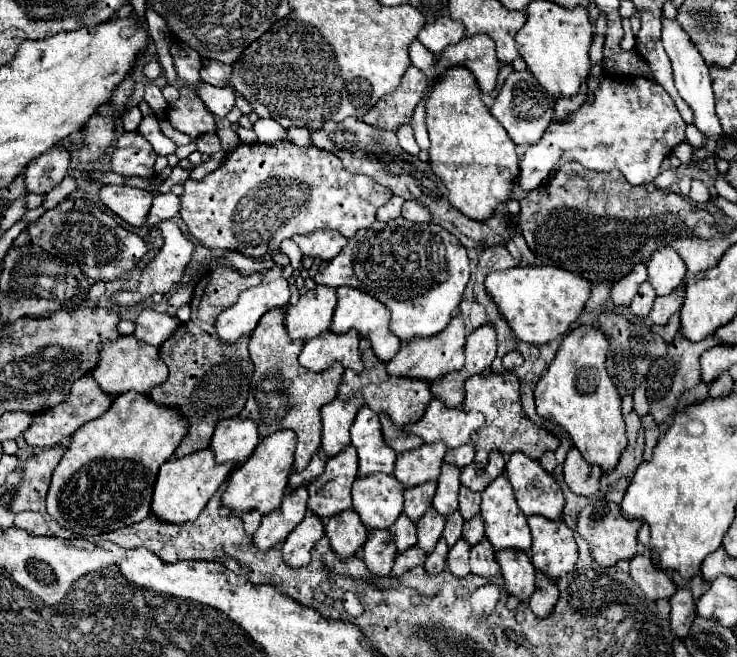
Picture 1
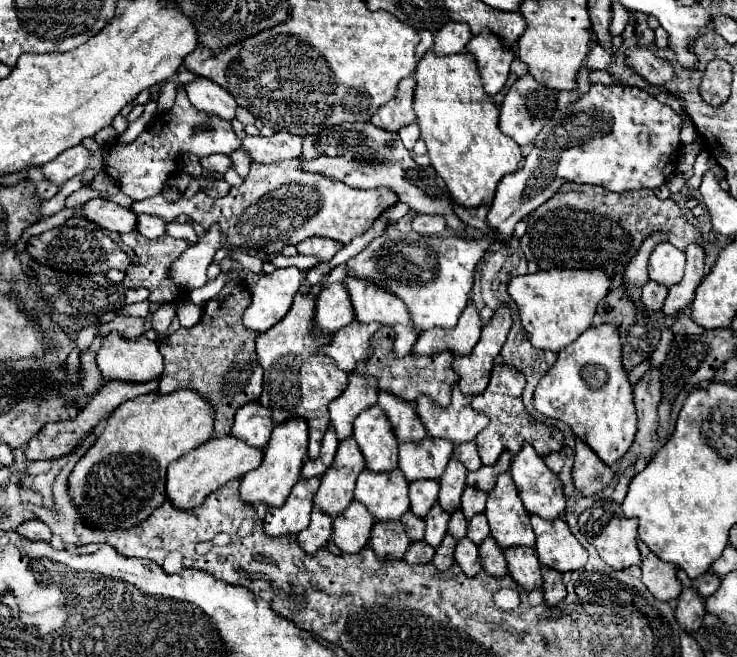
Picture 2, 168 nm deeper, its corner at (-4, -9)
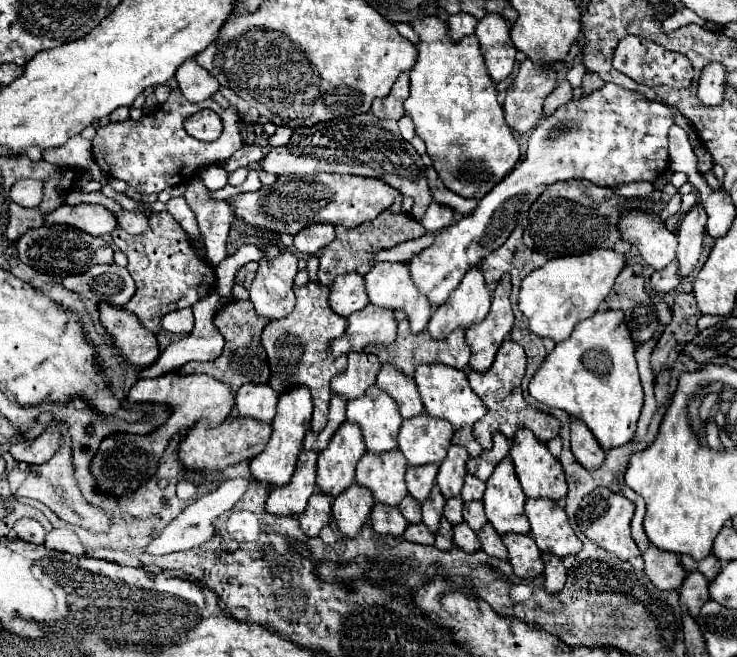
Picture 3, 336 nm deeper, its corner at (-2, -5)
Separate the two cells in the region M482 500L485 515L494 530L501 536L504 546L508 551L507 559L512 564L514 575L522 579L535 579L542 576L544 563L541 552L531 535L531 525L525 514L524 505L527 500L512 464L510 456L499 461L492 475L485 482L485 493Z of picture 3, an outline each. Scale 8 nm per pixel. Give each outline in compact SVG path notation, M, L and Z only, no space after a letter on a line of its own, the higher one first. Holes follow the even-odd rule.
M510 456L499 461L485 482L482 500L485 515L498 535L507 533L531 534L531 525L525 514L527 500Z
M507 533L501 538L508 551L507 559L512 564L514 575L522 579L535 579L542 576L544 563L531 534Z

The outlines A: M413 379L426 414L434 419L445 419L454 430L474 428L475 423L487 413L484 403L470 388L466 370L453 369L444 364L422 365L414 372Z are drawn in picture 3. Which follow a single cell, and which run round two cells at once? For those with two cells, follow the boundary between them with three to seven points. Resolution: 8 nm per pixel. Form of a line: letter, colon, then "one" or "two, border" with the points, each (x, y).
A: one

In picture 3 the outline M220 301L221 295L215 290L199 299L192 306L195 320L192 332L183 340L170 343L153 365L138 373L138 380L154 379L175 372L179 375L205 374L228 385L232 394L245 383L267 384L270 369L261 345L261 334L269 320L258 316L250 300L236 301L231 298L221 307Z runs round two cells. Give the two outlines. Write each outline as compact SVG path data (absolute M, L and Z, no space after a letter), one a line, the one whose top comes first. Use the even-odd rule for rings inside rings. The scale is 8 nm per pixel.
M213 290L209 295L199 299L194 306L192 306L192 311L194 315L194 328L192 332L186 337L183 337L183 340L175 341L170 343L166 347L166 351L160 354L160 358L154 362L153 365L145 367L138 373L139 379L154 379L157 377L162 377L170 373L177 372L177 369L180 369L185 363L191 361L194 362L207 362L213 361L216 357L220 356L224 347L224 337L220 331L214 326L213 320L215 317L215 312L220 308L221 295Z
M231 298L215 312L213 323L224 337L222 353L213 361L185 363L177 369L179 375L192 375L193 373L211 375L217 381L228 385L232 394L239 391L245 383L267 384L270 369L266 352L261 345L261 334L269 320L258 316L250 300L236 301Z

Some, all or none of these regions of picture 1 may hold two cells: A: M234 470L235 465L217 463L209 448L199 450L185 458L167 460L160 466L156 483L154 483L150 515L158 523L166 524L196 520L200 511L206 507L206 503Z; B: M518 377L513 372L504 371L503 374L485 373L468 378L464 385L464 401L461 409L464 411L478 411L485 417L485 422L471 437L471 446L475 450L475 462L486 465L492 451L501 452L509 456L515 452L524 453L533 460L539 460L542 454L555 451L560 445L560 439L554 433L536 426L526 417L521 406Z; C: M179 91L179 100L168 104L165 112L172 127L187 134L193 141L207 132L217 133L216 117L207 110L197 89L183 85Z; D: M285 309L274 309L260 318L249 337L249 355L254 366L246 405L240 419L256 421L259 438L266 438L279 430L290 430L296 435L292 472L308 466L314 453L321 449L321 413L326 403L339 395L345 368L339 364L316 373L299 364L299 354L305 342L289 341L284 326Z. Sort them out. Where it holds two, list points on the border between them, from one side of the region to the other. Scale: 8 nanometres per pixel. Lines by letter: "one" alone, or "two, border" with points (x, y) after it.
A: one
B: one
C: one
D: one

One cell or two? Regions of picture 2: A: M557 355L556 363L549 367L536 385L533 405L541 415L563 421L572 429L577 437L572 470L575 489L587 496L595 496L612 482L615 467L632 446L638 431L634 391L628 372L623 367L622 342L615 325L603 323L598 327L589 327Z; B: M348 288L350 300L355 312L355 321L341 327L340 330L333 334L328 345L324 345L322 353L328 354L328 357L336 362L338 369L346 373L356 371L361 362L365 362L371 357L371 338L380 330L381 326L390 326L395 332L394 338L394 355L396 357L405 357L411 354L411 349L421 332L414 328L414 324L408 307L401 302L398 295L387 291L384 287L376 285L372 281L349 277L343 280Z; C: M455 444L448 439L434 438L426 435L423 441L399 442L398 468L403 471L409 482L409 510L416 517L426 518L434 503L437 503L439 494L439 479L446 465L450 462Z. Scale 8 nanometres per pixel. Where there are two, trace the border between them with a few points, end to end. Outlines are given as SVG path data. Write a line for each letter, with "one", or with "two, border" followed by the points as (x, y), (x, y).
A: two, border (577, 438), (580, 438), (603, 462), (614, 468)
B: two, border (355, 320), (361, 322), (374, 321), (381, 325)
C: two, border (438, 480), (423, 479), (409, 483)

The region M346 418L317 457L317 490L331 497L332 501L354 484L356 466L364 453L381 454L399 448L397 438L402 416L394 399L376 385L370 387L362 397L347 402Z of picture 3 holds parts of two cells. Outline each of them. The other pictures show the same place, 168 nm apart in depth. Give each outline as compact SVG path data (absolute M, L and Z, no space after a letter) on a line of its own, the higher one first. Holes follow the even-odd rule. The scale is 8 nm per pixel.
M376 385L370 387L369 391L366 391L362 397L347 402L346 418L351 423L358 425L360 432L362 432L367 452L381 454L399 448L397 438L403 422L402 416L400 416L394 399L391 399L390 395L381 391Z
M345 420L317 457L316 485L327 497L338 497L355 482L356 466L366 453L358 425Z

